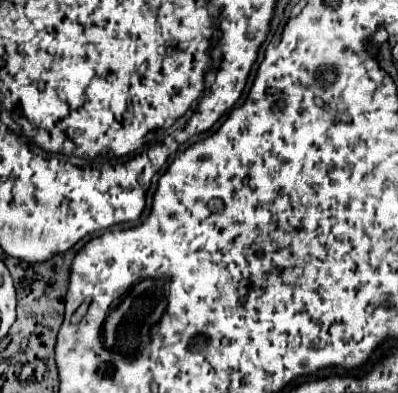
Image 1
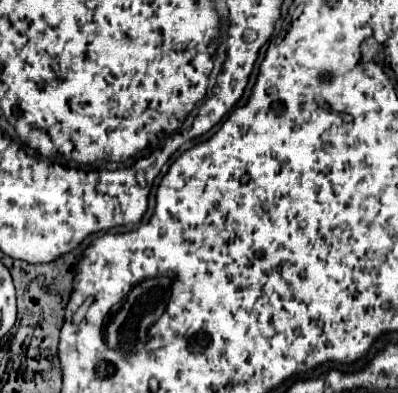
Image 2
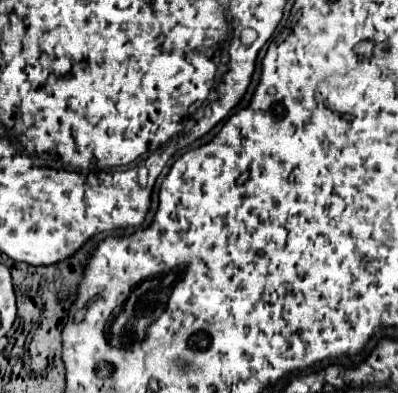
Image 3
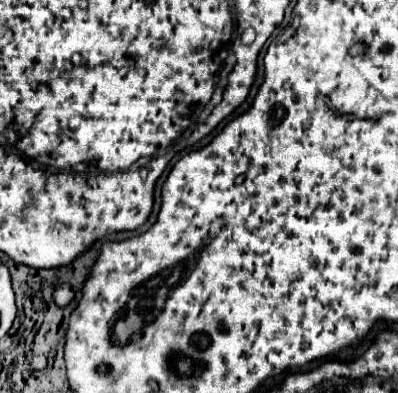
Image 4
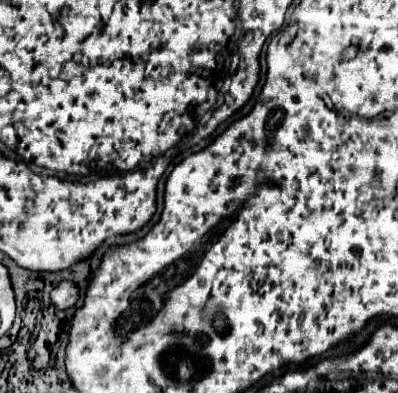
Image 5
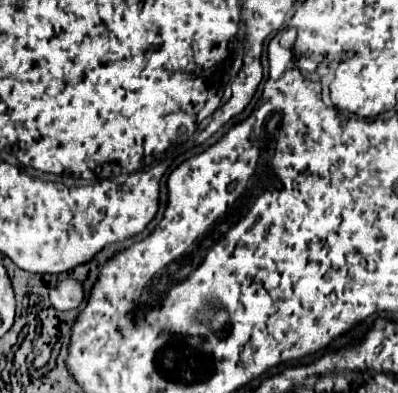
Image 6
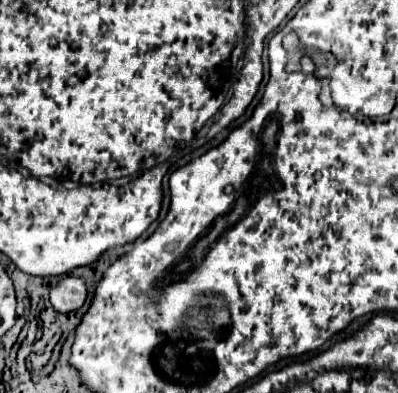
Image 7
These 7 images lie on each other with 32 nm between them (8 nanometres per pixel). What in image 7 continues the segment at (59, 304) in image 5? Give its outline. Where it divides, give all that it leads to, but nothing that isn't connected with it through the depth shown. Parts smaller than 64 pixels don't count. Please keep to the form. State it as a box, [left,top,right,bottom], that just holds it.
[50,278,86,312]

